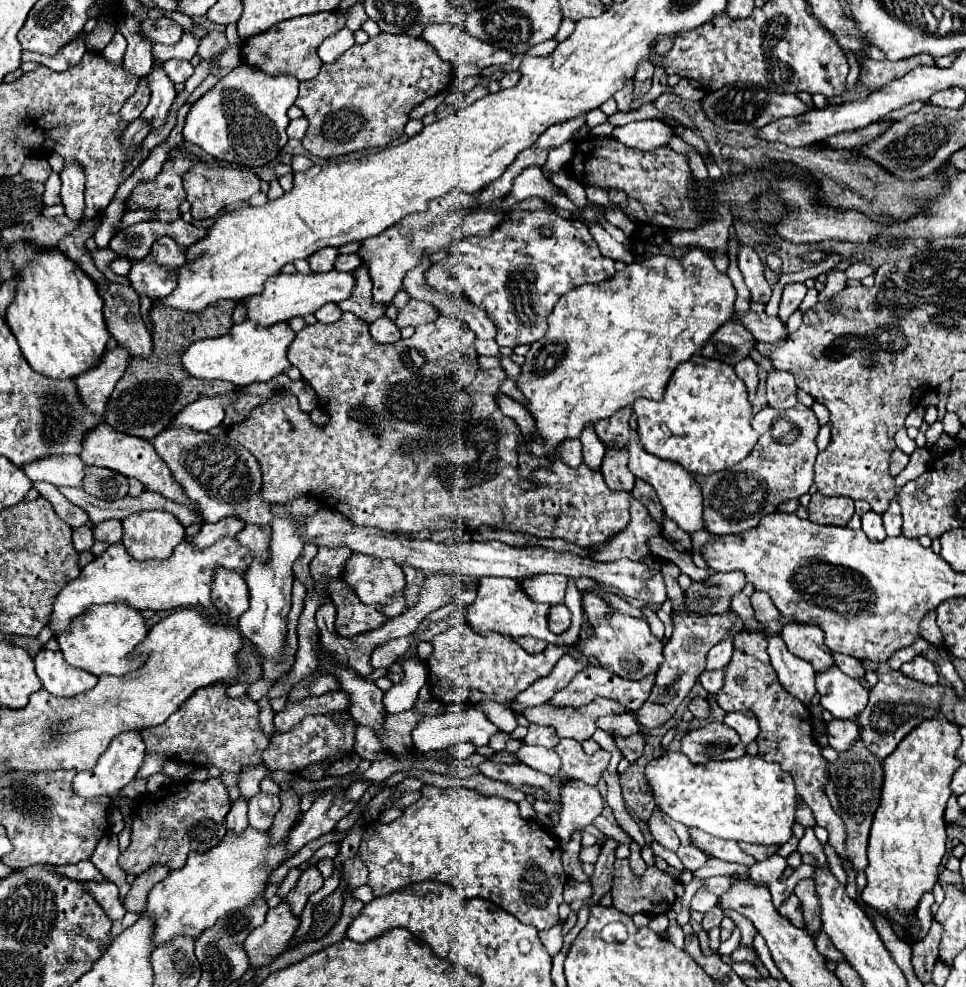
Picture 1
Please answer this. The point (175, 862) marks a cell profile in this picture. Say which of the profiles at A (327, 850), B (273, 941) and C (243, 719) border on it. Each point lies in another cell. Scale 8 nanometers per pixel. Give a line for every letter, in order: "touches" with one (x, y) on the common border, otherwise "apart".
A: apart
B: apart
C: touches (223, 784)

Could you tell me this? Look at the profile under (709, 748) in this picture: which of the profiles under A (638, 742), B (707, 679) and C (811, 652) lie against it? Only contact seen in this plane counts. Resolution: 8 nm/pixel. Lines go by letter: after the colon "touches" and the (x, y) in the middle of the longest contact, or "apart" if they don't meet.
A: apart
B: apart
C: apart

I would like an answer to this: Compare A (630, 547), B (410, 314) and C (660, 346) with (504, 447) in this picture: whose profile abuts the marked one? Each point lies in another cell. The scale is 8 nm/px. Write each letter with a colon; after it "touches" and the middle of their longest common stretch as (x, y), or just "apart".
A: touches (629, 512)
B: touches (429, 322)
C: touches (533, 470)

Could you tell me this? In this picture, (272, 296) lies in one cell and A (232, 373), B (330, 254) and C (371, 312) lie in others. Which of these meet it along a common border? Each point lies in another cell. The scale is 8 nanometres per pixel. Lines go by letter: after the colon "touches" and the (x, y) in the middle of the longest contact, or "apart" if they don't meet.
A: touches (266, 325)
B: touches (323, 271)
C: touches (352, 291)

